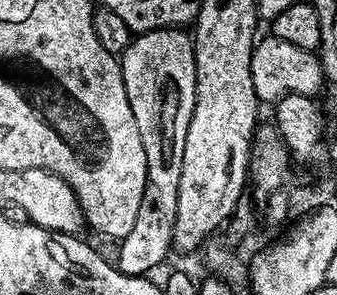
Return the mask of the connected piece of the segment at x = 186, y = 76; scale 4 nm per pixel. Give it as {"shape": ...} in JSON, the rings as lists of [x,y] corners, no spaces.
{"shape":[[[185,29],[150,30],[139,34],[120,55],[122,79],[140,128],[144,144],[146,183],[136,224],[120,239],[116,265],[125,274],[149,275],[169,254],[174,244],[176,200],[180,196],[180,172],[184,168],[184,140],[192,120],[196,100],[196,60],[194,40]]]}

